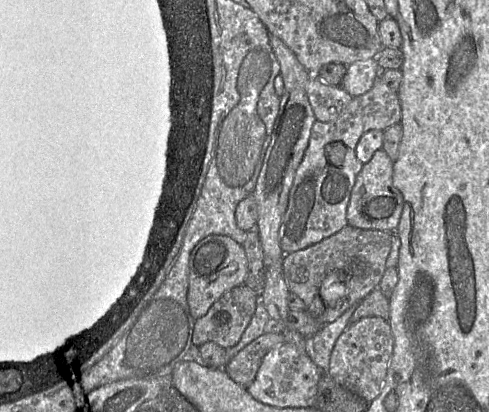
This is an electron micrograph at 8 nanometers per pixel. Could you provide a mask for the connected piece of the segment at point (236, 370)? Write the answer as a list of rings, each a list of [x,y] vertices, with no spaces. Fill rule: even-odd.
[[[263,333],[244,347],[226,365],[228,375],[247,388],[256,378],[264,356],[272,349],[285,343],[282,333]]]

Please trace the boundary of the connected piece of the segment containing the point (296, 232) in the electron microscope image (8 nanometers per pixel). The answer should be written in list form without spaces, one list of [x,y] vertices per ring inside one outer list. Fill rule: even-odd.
[[[379,71],[373,87],[354,97],[336,120],[314,122],[305,154],[295,172],[279,229],[279,244],[284,254],[303,250],[348,225],[347,207],[351,191],[363,167],[356,157],[357,143],[365,132],[383,131],[394,124],[400,124],[400,121],[399,96],[381,80]]]

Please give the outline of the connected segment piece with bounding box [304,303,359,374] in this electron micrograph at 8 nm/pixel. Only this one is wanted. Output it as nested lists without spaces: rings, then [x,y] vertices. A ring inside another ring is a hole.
[[[359,303],[351,306],[335,321],[322,325],[316,334],[305,338],[305,352],[324,374],[328,374],[333,347],[349,326],[349,319],[358,305]]]

